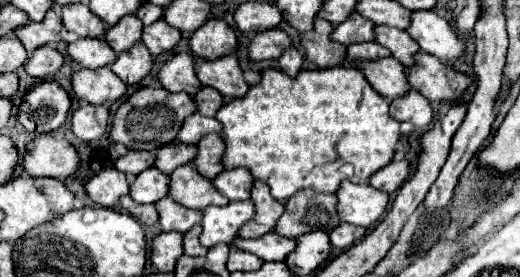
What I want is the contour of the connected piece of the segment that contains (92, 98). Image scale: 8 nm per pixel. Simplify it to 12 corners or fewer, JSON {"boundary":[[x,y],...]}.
{"boundary":[[108,66],[78,68],[70,80],[76,98],[108,104],[126,84]]}

